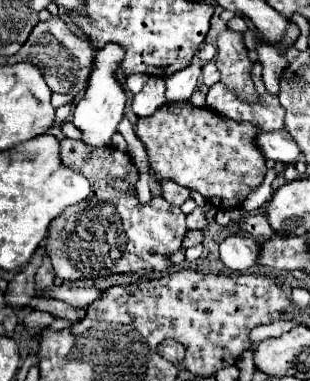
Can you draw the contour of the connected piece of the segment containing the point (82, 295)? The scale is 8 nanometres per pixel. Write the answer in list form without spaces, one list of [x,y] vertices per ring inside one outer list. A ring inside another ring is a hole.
[[[53,285],[45,289],[45,295],[59,297],[73,307],[87,307],[99,297],[99,291],[97,289],[77,289],[77,287],[67,287],[67,285],[61,285],[61,287]]]

